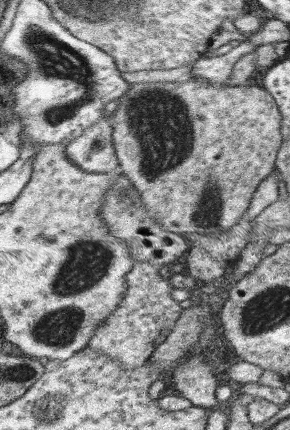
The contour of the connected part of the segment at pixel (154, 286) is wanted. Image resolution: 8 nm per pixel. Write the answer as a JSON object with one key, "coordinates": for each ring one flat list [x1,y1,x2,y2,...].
{"coordinates":[[139,261,126,277,127,292,123,300,115,312,111,312,108,319,103,320,103,324,93,332,88,347,93,352,101,352,111,360,117,360,123,370,135,370,143,366,153,351,169,336,183,308,171,297,174,287,169,279,163,279,153,264]]}

